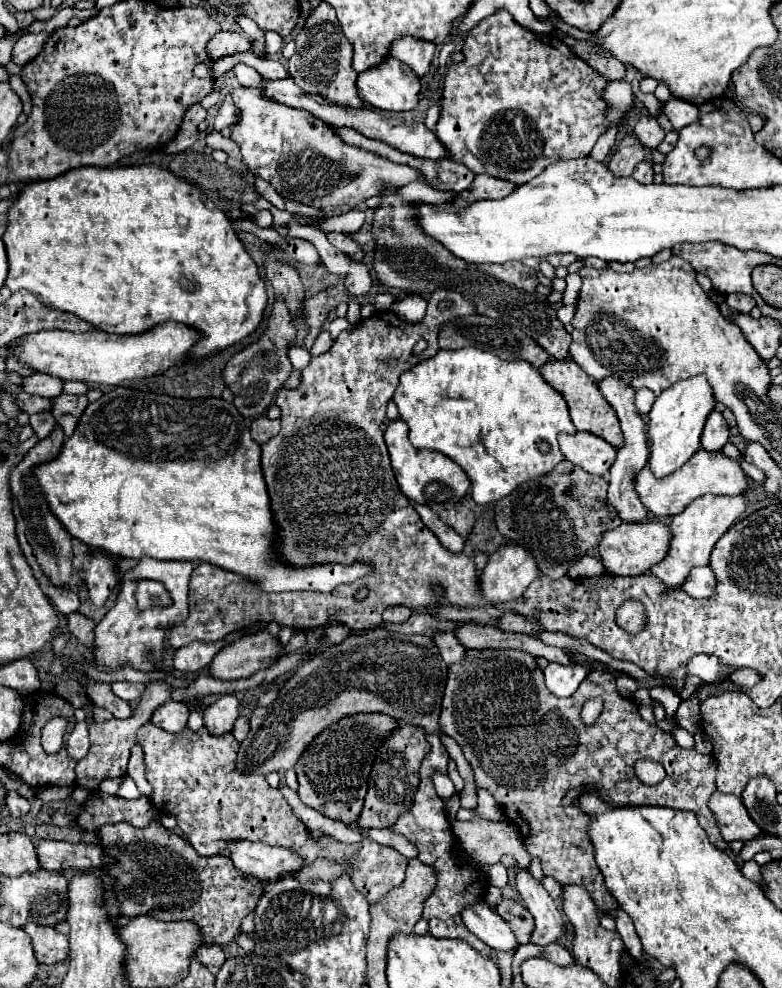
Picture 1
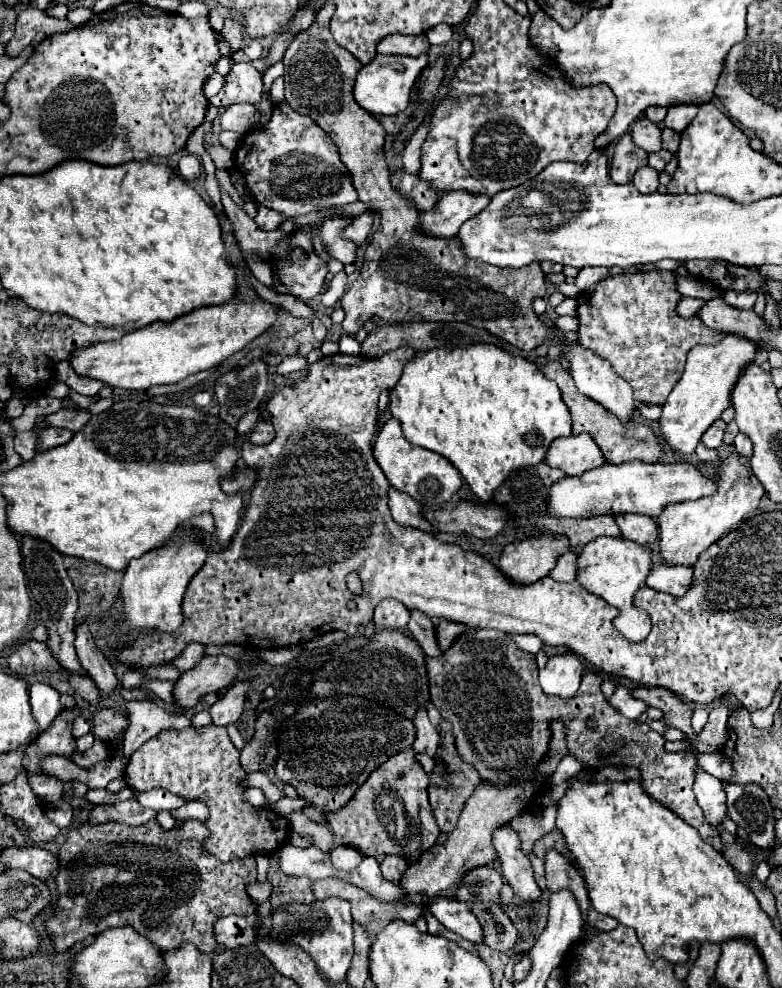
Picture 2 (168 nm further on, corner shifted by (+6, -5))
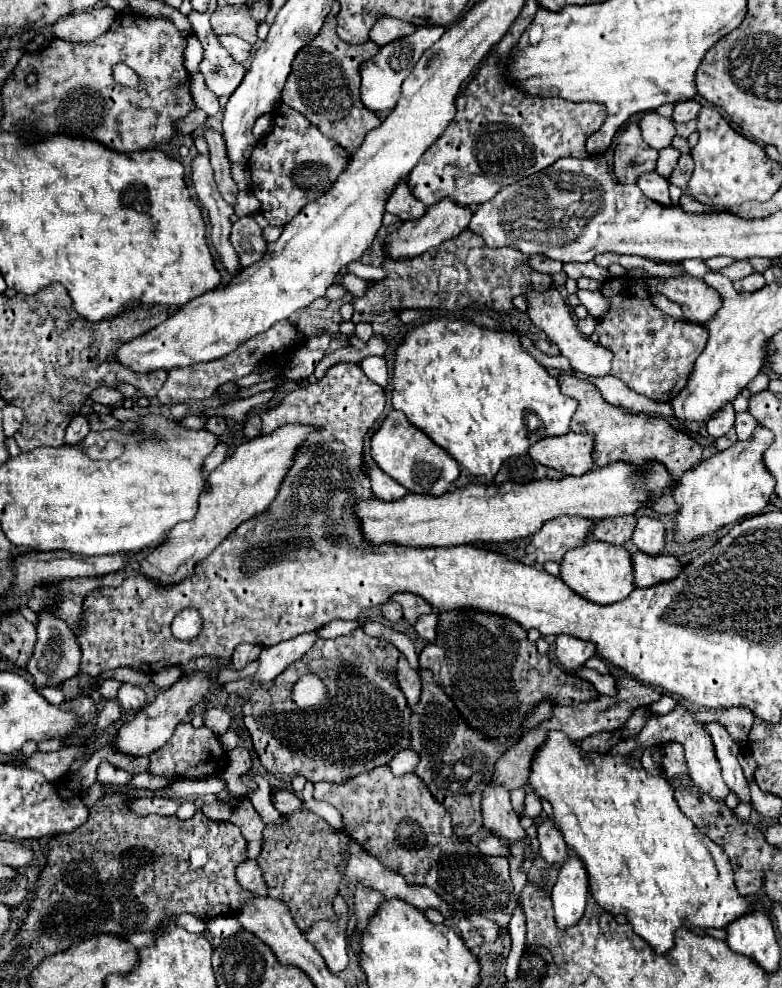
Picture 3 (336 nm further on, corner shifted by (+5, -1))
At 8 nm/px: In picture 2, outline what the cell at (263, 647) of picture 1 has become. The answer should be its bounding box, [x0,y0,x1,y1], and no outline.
[174,656,240,710]

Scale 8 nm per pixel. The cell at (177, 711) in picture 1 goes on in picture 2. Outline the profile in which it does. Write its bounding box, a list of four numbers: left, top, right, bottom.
[122,700,190,758]

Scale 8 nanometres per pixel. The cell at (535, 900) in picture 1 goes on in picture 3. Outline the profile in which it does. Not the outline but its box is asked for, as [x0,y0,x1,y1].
[483,784,525,842]

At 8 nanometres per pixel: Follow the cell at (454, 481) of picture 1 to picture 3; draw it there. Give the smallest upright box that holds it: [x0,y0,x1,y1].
[371,410,459,494]

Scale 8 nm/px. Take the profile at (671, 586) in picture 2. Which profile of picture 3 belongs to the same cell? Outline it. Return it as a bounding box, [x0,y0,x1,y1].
[631,552,683,588]

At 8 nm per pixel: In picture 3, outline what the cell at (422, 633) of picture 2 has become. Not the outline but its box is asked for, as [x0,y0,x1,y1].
[393,592,433,624]

